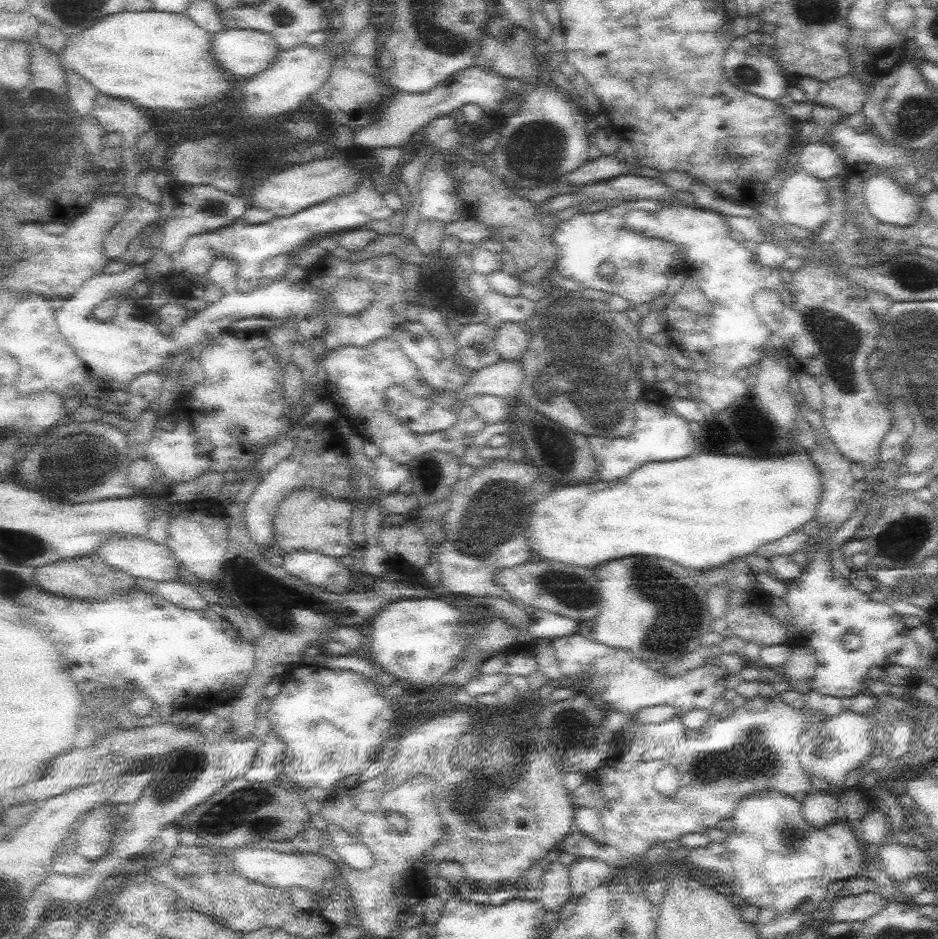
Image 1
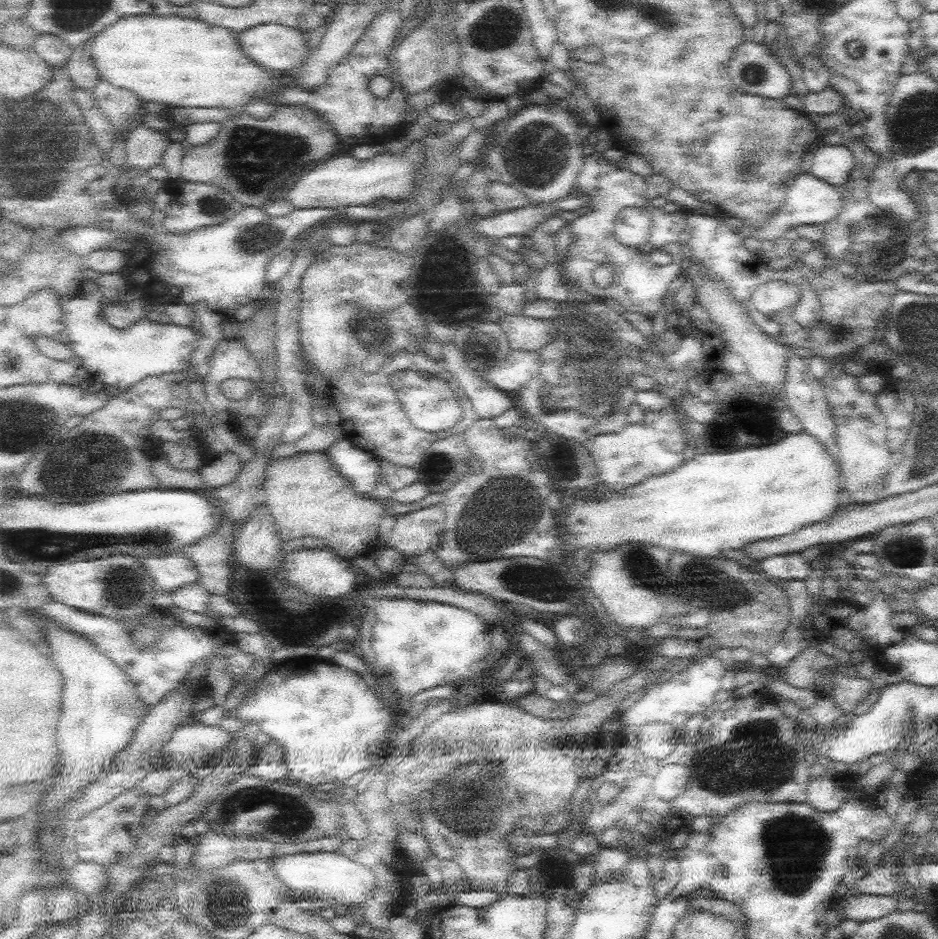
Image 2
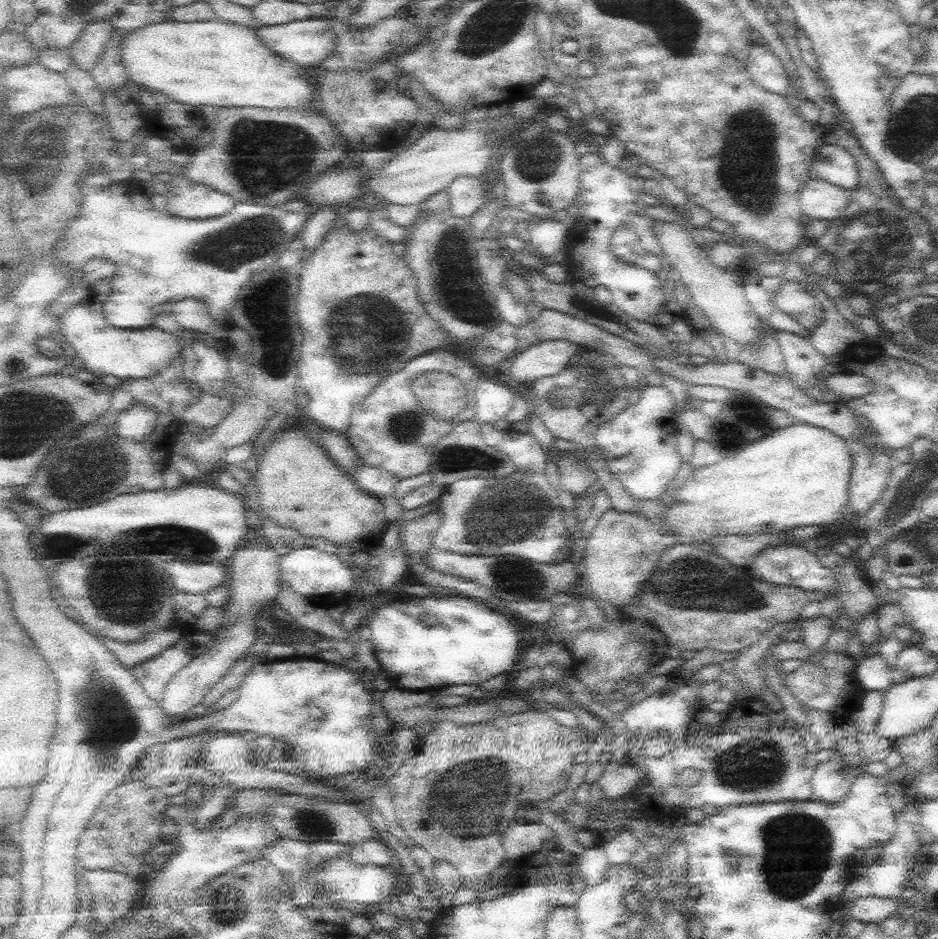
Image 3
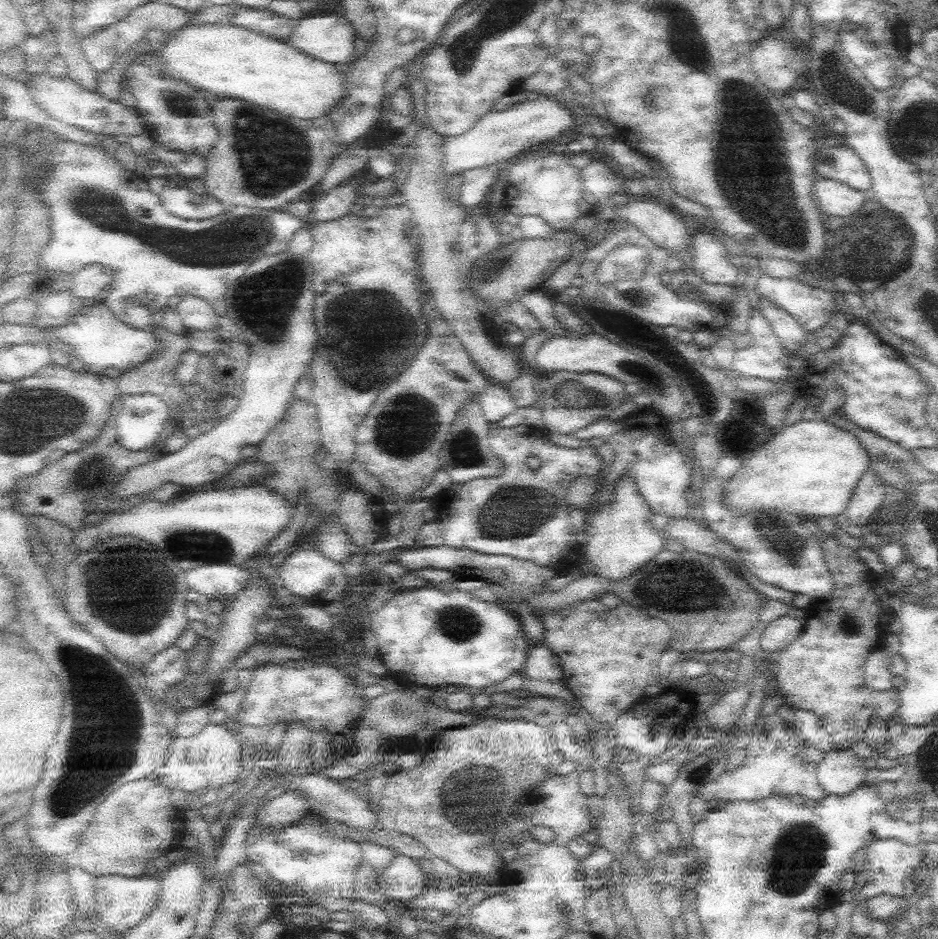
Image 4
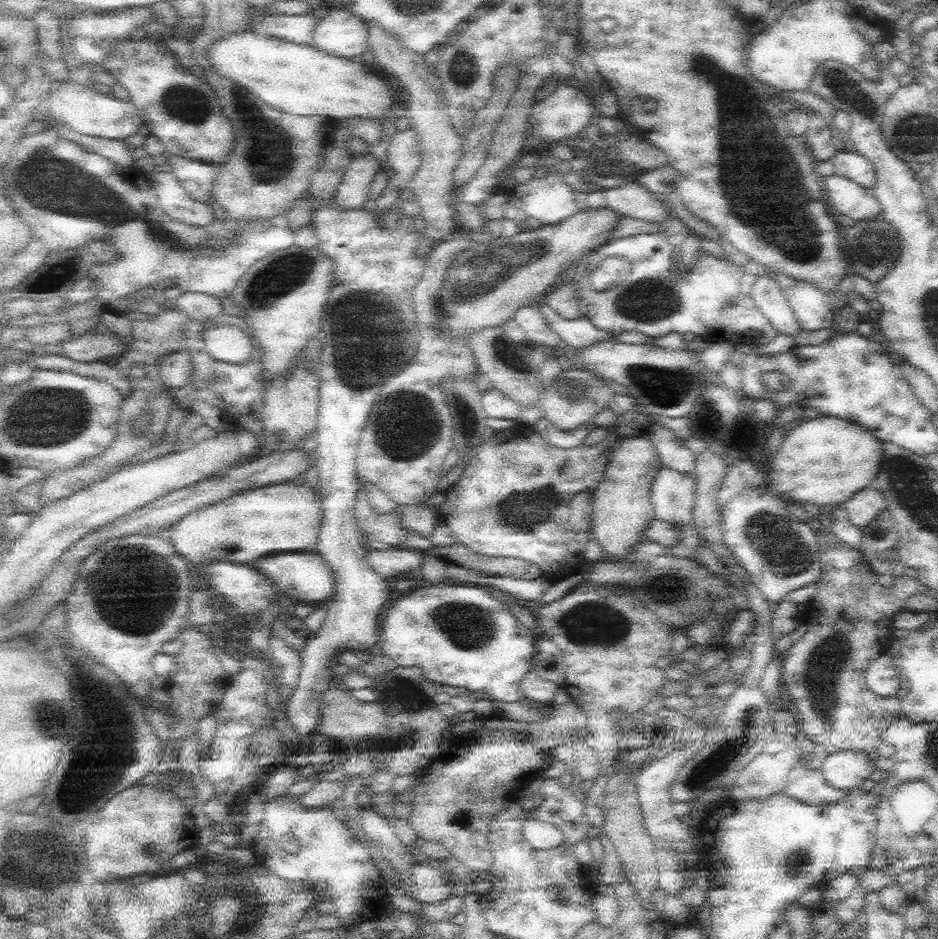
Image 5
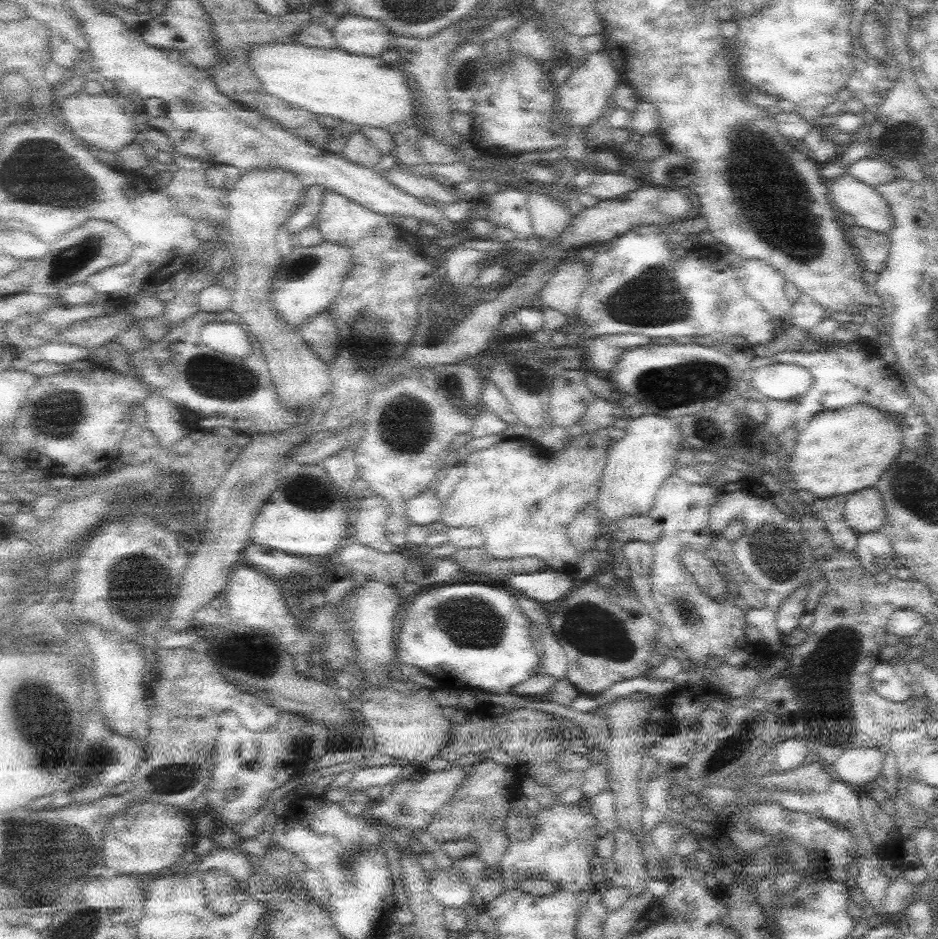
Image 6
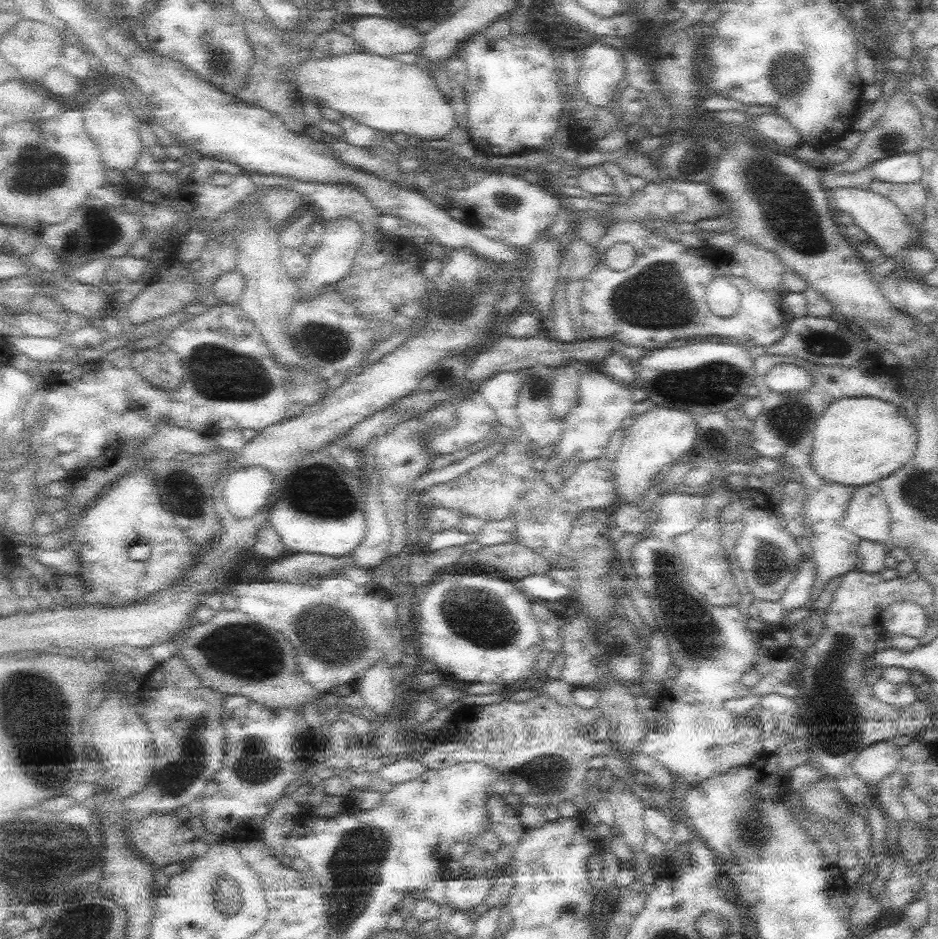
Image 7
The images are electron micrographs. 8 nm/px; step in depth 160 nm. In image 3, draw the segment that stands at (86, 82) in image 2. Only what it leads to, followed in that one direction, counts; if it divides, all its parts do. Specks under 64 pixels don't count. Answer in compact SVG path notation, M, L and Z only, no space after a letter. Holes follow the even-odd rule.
M110 21L91 22L70 49L73 61L80 68L92 70L113 38L113 32Z

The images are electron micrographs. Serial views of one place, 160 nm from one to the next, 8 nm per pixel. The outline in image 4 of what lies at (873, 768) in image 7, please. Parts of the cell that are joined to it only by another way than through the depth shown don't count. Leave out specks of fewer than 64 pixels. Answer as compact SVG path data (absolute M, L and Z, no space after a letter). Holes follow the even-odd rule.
M832 748L818 763L817 777L827 795L846 796L866 782L864 763L852 749Z

